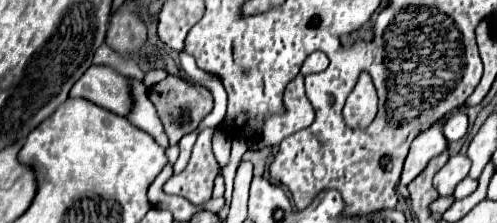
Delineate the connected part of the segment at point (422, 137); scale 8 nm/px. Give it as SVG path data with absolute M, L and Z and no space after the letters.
M439 120L435 126L431 126L427 132L419 134L419 138L413 140L401 174L401 184L407 186L419 172L423 172L423 168L433 156L437 156L439 152L443 152L443 148L447 148L441 126L443 126L443 120Z

